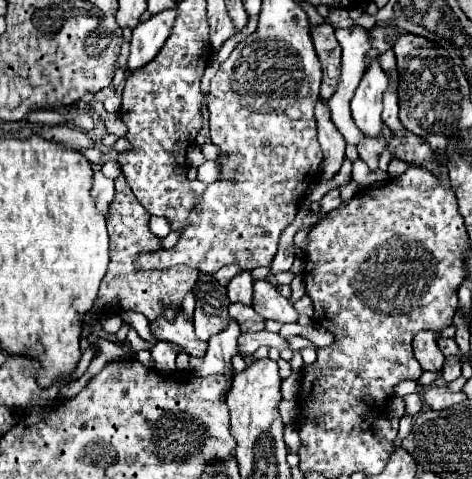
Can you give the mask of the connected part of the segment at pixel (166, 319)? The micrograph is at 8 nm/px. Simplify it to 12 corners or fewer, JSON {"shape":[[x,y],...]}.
{"shape":[[167,309],[153,321],[155,341],[171,341],[187,355],[205,355],[207,341],[195,337],[185,313]]}

